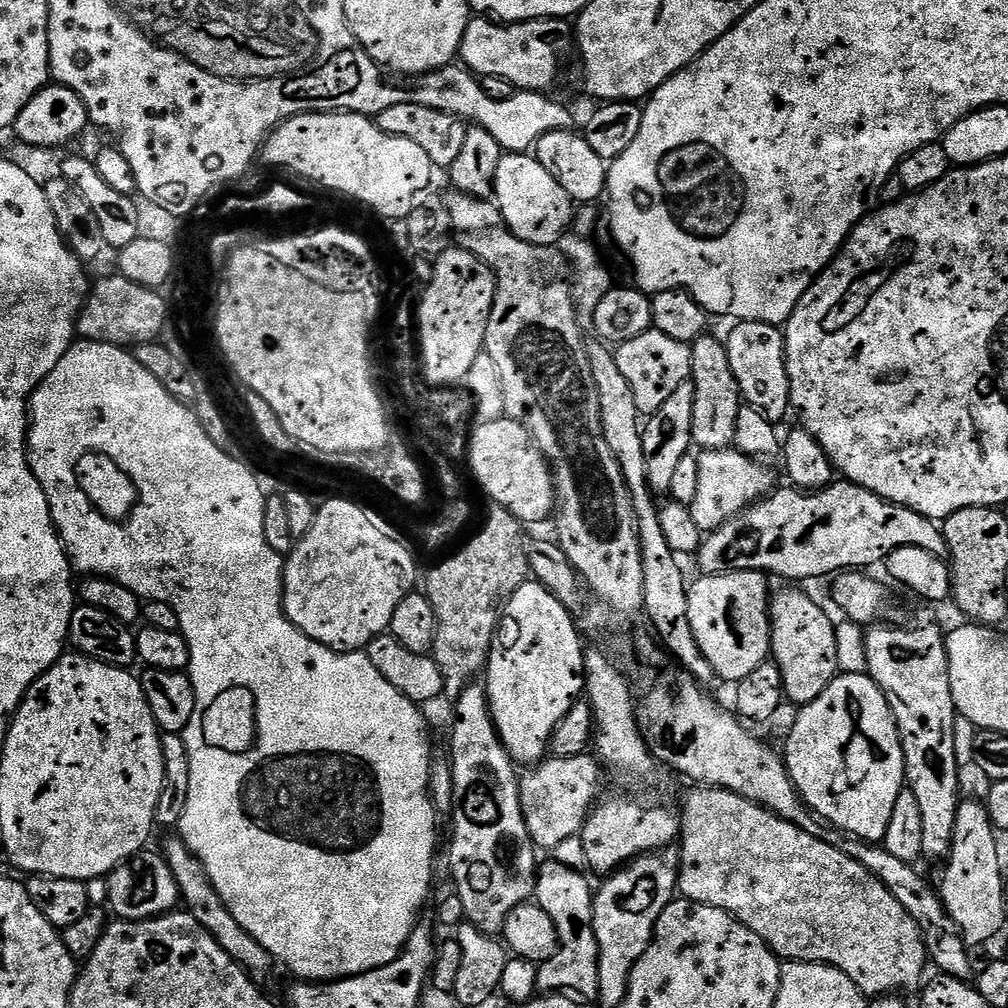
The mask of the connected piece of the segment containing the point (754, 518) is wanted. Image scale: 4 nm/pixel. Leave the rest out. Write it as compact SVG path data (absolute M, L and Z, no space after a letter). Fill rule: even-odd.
M837 479L819 490L787 487L777 487L764 499L743 508L721 528L707 533L694 556L701 568L699 571L710 576L717 576L719 572L763 572L773 577L781 576L784 582L800 582L796 580L816 580L819 576L832 578L849 570L872 570L875 564L883 565L888 555L899 548L921 548L941 558L948 556L948 543L937 521L901 504L883 500L878 494L846 479Z

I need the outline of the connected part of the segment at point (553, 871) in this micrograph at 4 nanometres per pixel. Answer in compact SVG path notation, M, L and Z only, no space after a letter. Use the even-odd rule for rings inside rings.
M553 858L548 862L539 865L534 900L542 910L546 910L546 914L550 914L560 947L545 964L539 965L538 989L544 994L571 994L581 1001L595 1001L599 994L599 948L592 921L594 888L588 885L585 873L575 872L570 866L562 865Z

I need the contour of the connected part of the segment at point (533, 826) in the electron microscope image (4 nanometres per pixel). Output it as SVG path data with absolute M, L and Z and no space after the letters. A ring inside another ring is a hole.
M595 755L552 756L529 767L520 776L520 805L530 838L537 849L553 850L571 836L579 836L598 797L605 769Z

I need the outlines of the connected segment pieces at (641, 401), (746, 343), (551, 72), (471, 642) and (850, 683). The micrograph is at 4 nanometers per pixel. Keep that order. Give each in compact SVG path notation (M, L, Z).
M655 330L638 334L638 338L630 338L630 342L615 349L614 355L618 370L622 370L626 382L630 382L634 402L645 417L662 410L662 405L670 399L670 394L674 394L678 386L689 383L692 375L691 347L682 342L674 342L674 338L666 338L666 334Z
M741 320L731 325L732 333L726 336L726 347L730 358L730 370L734 370L734 378L740 387L743 403L749 408L758 410L773 422L780 422L790 412L790 382L786 374L786 354L784 353L784 333L777 325L753 320Z
M472 18L462 34L458 60L477 77L506 78L525 92L547 93L556 84L560 60L574 44L574 28L567 19L521 20L518 24L505 24L492 18Z
M499 506L489 507L488 521L476 532L449 560L441 562L437 568L428 572L428 577L423 577L422 592L428 597L430 606L434 606L436 619L436 633L434 646L430 653L435 660L438 670L442 670L444 679L444 696L455 698L477 679L476 676L485 671L488 663L488 654L492 646L492 637L498 631L498 621L501 614L501 605L507 601L518 586L522 586L529 579L528 554L525 541L520 541L522 525L506 509Z
M863 672L837 674L830 686L814 698L814 702L803 705L797 712L800 713L788 732L788 745L782 748L782 759L788 767L796 793L833 828L869 844L880 844L886 834L886 826L890 826L894 802L898 802L898 794L906 788L900 731L882 690L871 676Z

